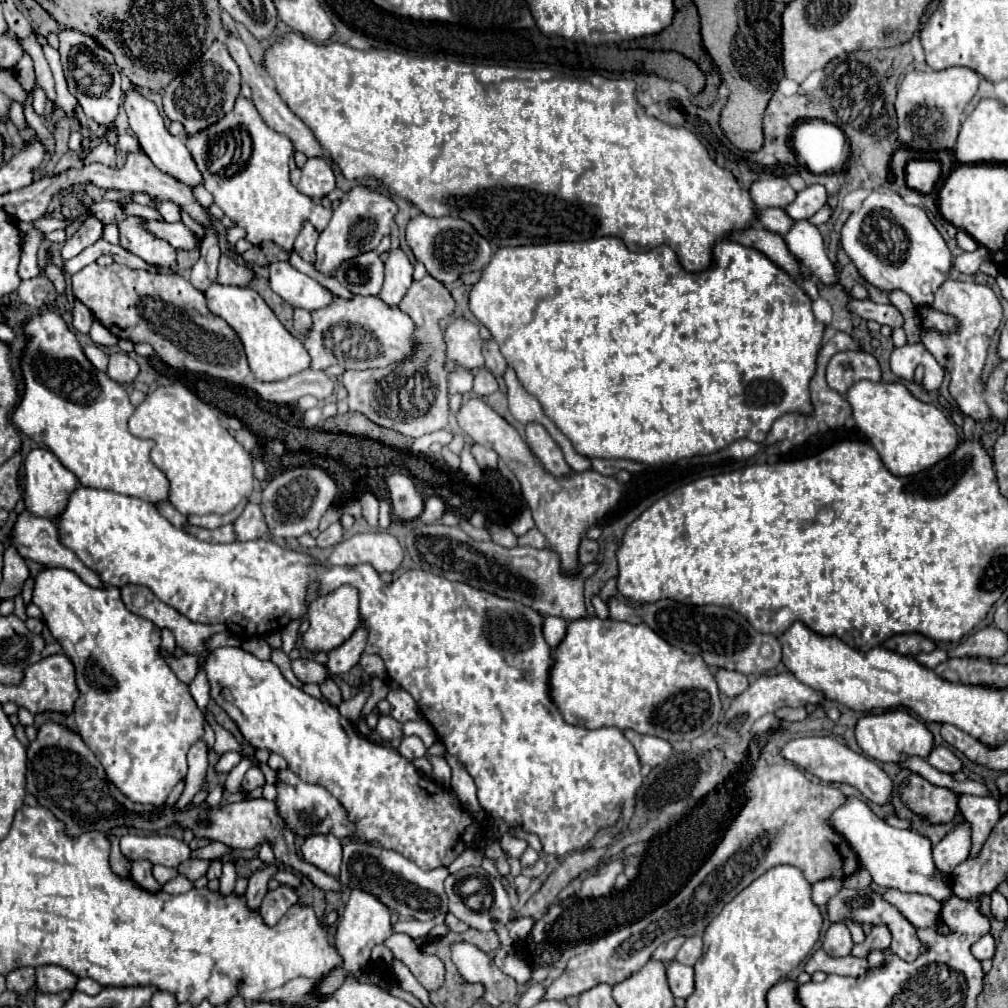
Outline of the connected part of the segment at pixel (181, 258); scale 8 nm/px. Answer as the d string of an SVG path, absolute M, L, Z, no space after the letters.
M197 248L197 252L177 252L177 270L179 270L179 274L187 276L191 266L197 262L197 256L199 256L199 248Z

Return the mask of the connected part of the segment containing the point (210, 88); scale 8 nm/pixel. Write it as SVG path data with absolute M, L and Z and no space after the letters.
M215 40L189 72L173 78L163 90L163 110L169 120L183 122L185 134L199 132L209 124L217 122L225 112L233 108L233 102L239 96L239 82L241 76L235 60L227 52L225 44Z

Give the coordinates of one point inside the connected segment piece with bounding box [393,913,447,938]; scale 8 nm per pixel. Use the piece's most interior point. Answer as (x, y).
(414, 928)

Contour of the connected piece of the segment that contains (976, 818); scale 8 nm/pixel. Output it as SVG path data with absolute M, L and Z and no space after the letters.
M961 794L959 808L963 818L971 826L971 854L969 858L977 858L985 840L989 838L993 826L997 824L999 816L999 802L989 796L969 796Z

